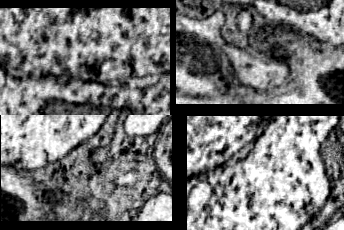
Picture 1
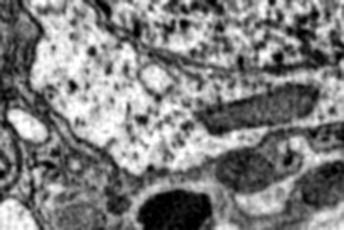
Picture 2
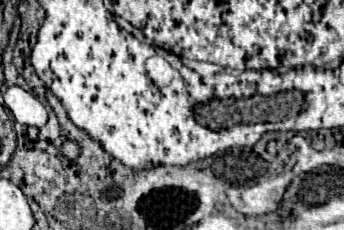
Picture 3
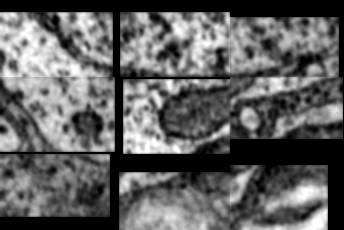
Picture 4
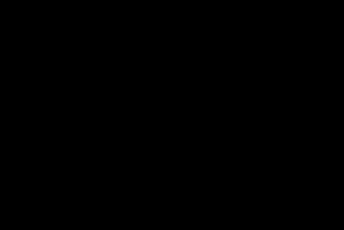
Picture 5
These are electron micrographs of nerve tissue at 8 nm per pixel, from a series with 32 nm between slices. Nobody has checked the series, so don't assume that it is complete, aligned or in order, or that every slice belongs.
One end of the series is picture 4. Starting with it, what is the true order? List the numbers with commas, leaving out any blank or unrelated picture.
4, 1, 3, 2

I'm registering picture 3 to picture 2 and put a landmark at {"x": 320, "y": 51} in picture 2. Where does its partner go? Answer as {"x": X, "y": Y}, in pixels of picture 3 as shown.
{"x": 324, "y": 54}

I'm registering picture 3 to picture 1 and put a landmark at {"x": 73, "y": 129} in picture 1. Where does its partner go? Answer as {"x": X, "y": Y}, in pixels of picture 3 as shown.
{"x": 97, "y": 125}

